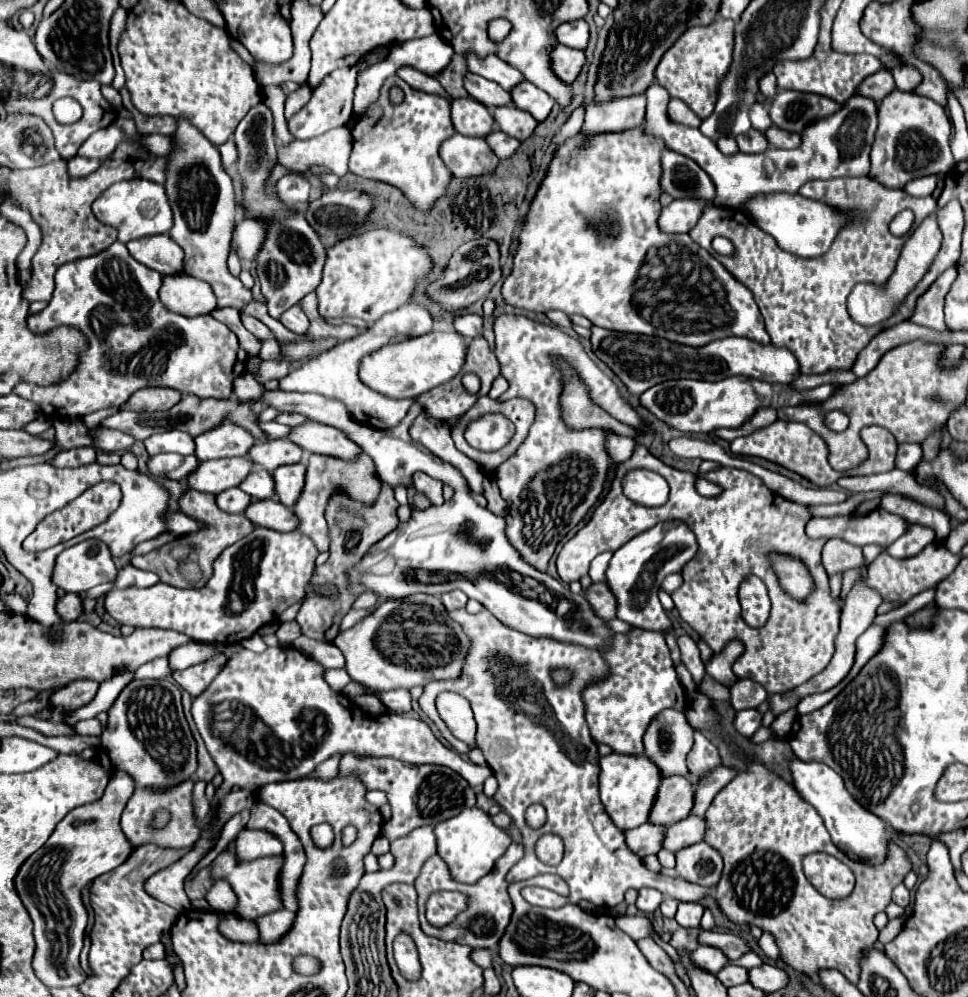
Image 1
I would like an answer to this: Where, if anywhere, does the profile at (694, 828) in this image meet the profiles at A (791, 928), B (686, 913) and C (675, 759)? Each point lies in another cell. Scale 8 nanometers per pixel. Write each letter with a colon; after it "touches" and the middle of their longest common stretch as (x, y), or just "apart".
A: touches (704, 829)
B: apart
C: apart

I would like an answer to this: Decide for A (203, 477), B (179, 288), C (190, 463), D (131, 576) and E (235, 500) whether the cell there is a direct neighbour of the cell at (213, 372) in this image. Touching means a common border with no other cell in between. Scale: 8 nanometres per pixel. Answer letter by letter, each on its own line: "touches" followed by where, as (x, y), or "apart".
A: apart
B: touches (172, 310)
C: apart
D: apart
E: apart

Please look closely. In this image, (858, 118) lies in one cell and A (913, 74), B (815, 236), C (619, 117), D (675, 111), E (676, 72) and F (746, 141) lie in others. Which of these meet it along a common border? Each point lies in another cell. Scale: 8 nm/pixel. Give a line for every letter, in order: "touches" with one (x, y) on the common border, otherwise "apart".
A: apart
B: touches (768, 193)
C: touches (645, 109)
D: touches (677, 122)
E: touches (663, 88)
F: touches (753, 154)

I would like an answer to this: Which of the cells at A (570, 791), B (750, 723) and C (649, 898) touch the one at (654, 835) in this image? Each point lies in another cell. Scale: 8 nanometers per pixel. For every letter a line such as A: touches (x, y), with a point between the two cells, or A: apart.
A: touches (629, 847)
B: apart
C: apart

